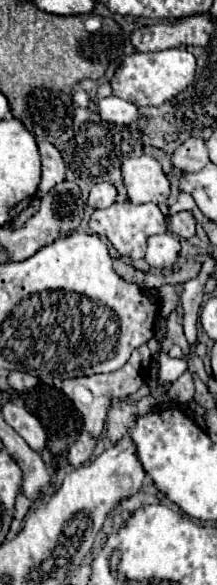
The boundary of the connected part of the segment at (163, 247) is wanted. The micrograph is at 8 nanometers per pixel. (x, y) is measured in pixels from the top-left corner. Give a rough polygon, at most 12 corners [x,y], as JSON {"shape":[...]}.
{"shape":[[151,235],[145,259],[155,269],[177,261],[179,237]]}

